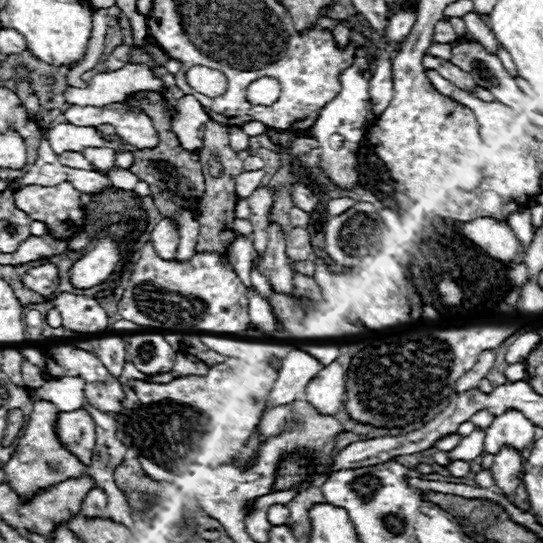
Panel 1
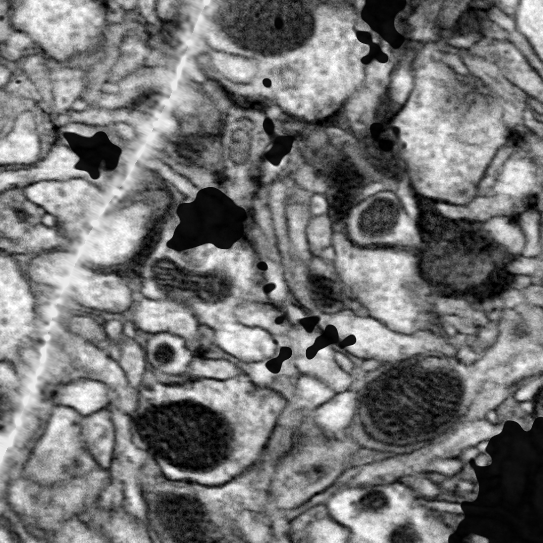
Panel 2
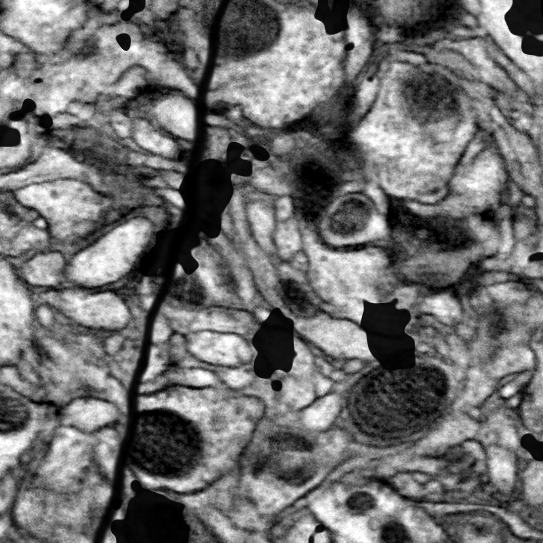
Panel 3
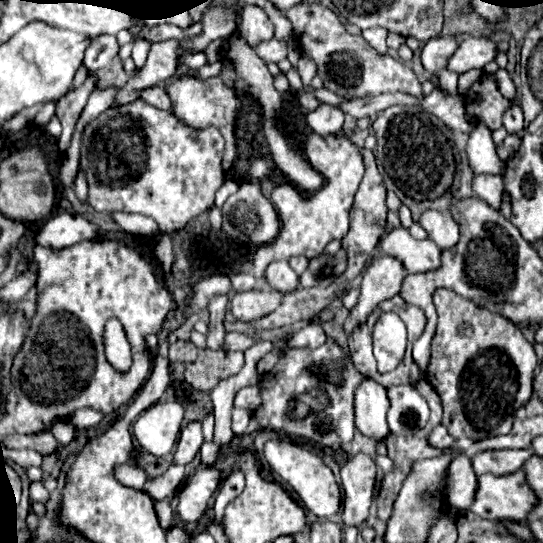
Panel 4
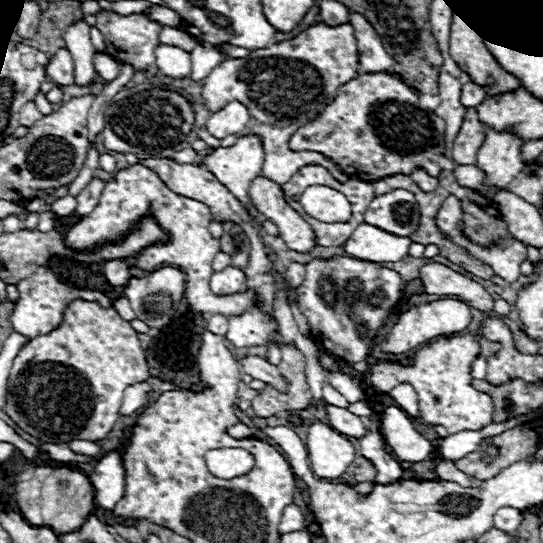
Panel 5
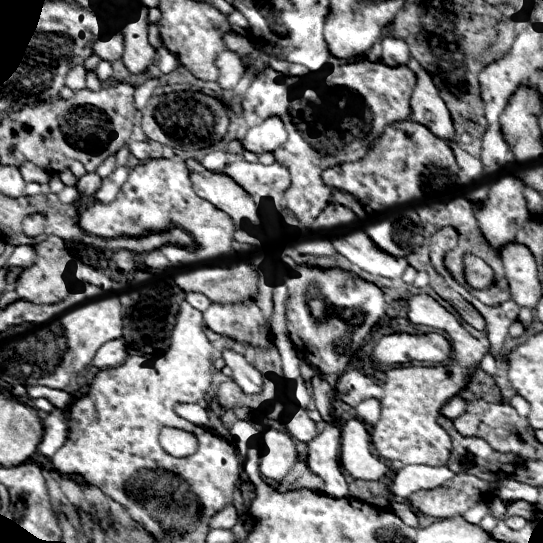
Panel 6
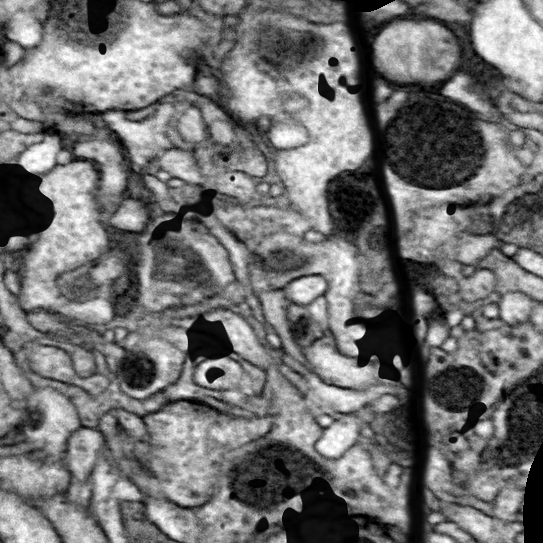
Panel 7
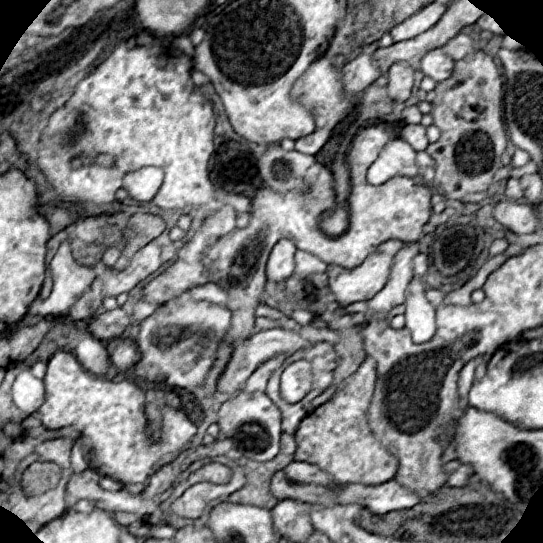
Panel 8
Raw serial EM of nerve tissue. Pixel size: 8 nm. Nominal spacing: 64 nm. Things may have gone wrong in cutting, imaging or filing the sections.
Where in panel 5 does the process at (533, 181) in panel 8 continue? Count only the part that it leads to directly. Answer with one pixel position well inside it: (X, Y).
(60, 69)

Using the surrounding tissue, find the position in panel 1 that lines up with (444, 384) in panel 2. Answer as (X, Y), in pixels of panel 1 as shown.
(436, 347)

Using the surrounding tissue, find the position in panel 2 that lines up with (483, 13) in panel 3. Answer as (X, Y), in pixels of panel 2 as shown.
(521, 17)

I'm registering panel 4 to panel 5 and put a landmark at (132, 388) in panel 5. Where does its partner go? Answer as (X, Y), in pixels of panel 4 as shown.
(153, 222)

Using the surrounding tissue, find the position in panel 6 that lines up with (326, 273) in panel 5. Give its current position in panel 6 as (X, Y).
(315, 270)

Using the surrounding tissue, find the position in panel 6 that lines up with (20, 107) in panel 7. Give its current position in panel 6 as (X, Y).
(418, 533)

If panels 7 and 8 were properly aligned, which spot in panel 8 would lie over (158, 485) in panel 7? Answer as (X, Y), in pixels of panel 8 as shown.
(360, 485)

